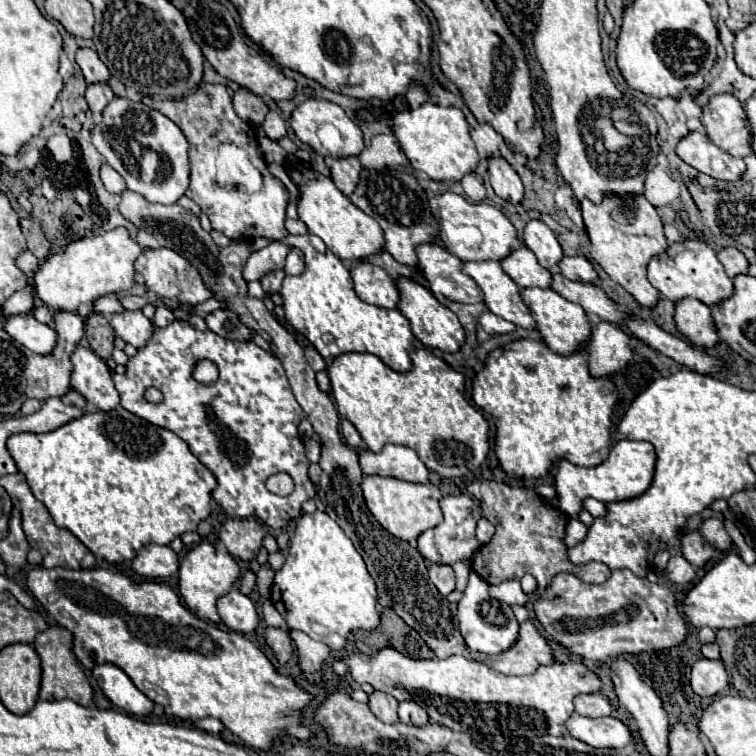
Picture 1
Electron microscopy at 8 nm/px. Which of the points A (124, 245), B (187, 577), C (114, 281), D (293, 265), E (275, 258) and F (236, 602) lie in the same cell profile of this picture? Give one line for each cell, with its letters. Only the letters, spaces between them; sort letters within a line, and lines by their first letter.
A C
B
D
E
F

